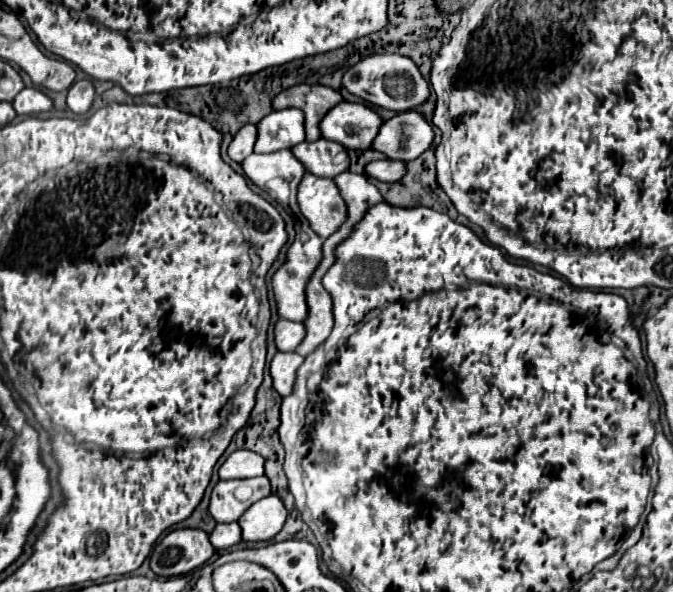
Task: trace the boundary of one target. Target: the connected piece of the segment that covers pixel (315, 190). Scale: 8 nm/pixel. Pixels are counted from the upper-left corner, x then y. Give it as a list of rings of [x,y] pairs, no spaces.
[[[305,173],[299,189],[297,203],[303,217],[309,221],[309,227],[325,241],[347,217],[345,201],[339,195],[333,179],[319,179],[311,173]]]

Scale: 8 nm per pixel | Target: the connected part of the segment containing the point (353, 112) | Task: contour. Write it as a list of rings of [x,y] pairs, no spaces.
[[[339,103],[335,105],[325,117],[323,121],[319,123],[319,129],[321,129],[321,137],[323,139],[329,139],[329,141],[337,141],[341,143],[345,149],[369,149],[375,135],[379,133],[379,127],[381,127],[383,119],[367,105],[363,103]]]

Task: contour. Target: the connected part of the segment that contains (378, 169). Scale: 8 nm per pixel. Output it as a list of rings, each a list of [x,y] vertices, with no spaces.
[[[379,159],[379,161],[371,161],[369,165],[365,165],[365,175],[373,177],[377,181],[399,181],[399,177],[403,177],[403,161],[391,161],[391,159]]]

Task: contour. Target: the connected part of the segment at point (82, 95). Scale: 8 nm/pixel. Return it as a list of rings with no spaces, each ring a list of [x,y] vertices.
[[[77,81],[69,87],[67,91],[67,109],[77,113],[77,115],[83,115],[87,113],[87,109],[91,107],[91,101],[95,97],[95,89],[93,89],[93,83],[91,81]]]

